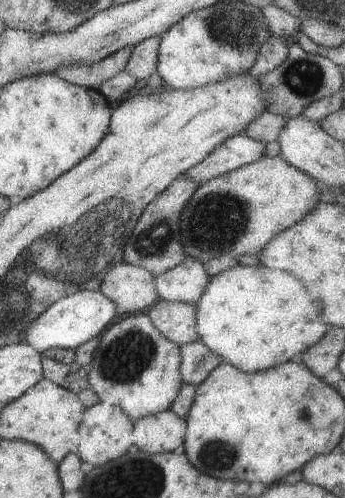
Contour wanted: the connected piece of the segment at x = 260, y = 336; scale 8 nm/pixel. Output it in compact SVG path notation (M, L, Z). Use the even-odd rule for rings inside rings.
M238 263L231 269L211 276L195 307L200 341L229 364L247 373L289 362L296 353L303 353L311 344L317 343L328 330L327 325L319 321L305 285L285 270L269 269L263 265L251 267Z

